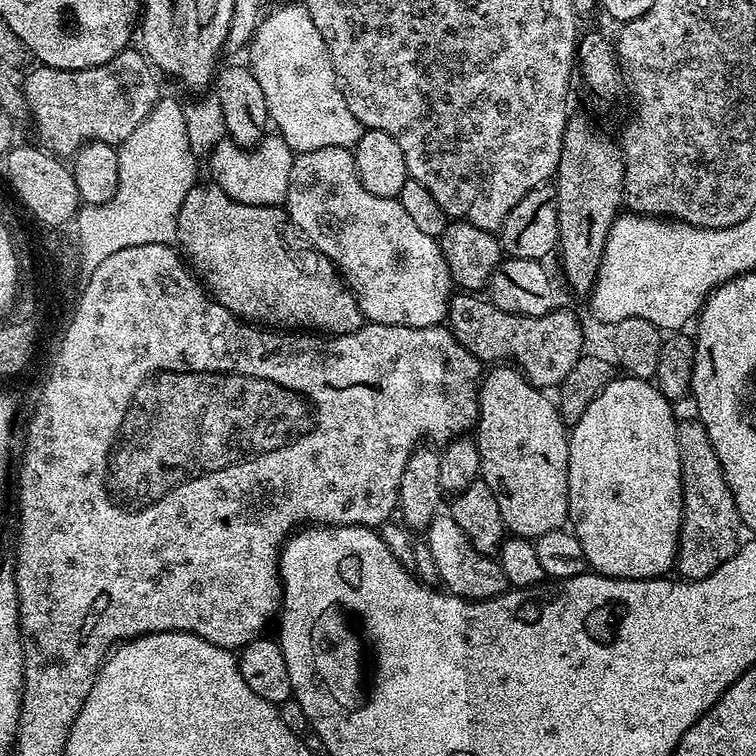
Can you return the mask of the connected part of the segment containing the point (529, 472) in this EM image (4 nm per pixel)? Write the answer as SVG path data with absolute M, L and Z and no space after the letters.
M492 366L483 373L478 385L478 399L480 402L480 416L476 420L474 429L474 439L480 451L480 479L490 486L490 491L494 494L494 499L498 501L498 510L502 514L502 522L505 529L513 536L523 536L525 538L535 538L542 534L550 534L550 530L558 530L569 523L568 519L568 437L569 429L560 416L560 410L555 399L552 400L547 391L536 388L524 376L524 373L515 366Z

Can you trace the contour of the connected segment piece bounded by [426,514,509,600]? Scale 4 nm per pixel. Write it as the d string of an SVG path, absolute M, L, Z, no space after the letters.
M438 514L433 518L430 526L426 529L426 541L437 567L439 583L453 596L460 596L463 600L489 600L502 594L509 587L508 579L502 570L499 559L496 556L484 556L478 550L474 550L474 546L466 538L462 526L458 526L458 522L454 522L451 514Z

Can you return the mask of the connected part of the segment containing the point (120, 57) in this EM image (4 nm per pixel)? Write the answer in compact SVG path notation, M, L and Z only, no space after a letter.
M125 48L108 64L73 72L36 66L22 80L30 124L36 127L39 143L45 149L68 158L90 140L119 146L137 129L156 104L158 92L153 65L143 51L135 52L134 48Z

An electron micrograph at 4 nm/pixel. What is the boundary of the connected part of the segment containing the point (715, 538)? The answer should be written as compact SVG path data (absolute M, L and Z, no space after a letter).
M681 419L676 425L682 462L684 513L674 568L683 579L701 580L714 574L714 570L718 570L722 562L726 562L736 553L742 543L742 525L734 494L722 474L718 454L714 454L714 446L710 446L710 434L706 434L706 426L702 426L700 419L691 419Z

